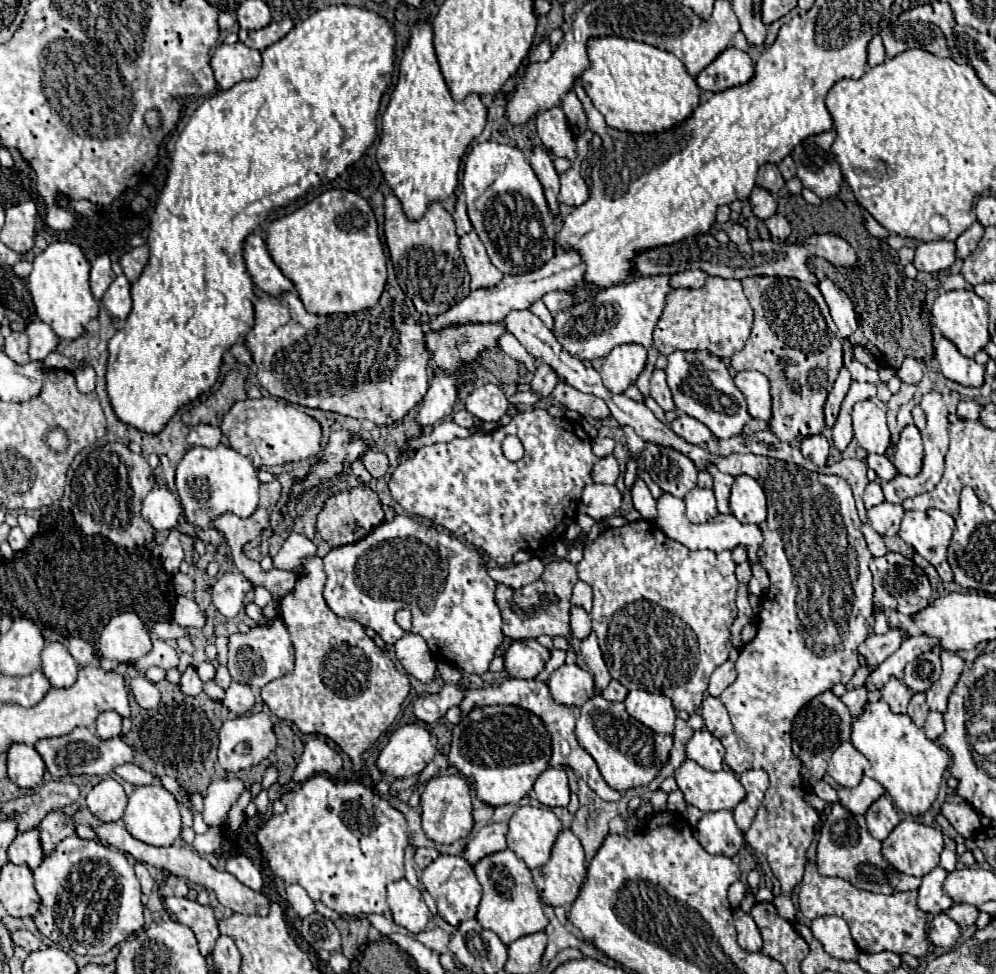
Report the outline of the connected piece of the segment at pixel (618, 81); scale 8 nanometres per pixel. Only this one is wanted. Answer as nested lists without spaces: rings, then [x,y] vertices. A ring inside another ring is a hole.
[[[598,36],[588,40],[588,58],[590,68],[582,72],[580,82],[610,128],[644,134],[662,132],[686,120],[698,106],[700,88],[696,80],[670,52],[620,36]]]

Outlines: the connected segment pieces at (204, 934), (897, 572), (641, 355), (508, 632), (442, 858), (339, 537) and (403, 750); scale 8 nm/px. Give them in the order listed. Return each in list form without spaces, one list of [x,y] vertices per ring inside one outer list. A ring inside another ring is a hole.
[[[168,896],[168,898],[164,898],[164,902],[166,902],[166,908],[176,916],[178,922],[192,928],[202,956],[208,956],[214,950],[214,942],[220,934],[218,922],[214,918],[214,910],[210,906],[202,906],[194,900],[176,898],[176,896]]]
[[[888,552],[886,556],[872,558],[870,570],[874,574],[874,612],[878,612],[878,610],[880,612],[900,610],[900,612],[906,612],[906,614],[914,614],[916,610],[926,608],[926,604],[930,600],[930,582],[926,578],[924,570],[918,568],[912,560],[904,558],[902,554]]]
[[[622,344],[616,346],[604,358],[600,376],[610,392],[622,394],[630,384],[638,380],[644,366],[646,366],[646,348],[640,344]]]
[[[552,560],[546,564],[540,580],[522,586],[520,590],[506,588],[504,584],[498,584],[496,588],[496,604],[502,612],[504,620],[504,636],[512,640],[528,640],[538,638],[540,634],[548,636],[570,636],[570,596],[572,588],[578,582],[576,564],[568,560]]]
[[[440,854],[422,874],[424,888],[430,892],[438,906],[438,914],[452,926],[458,926],[464,920],[470,920],[476,916],[476,908],[482,898],[482,886],[474,876],[472,866],[462,856],[448,856]]]
[[[358,486],[358,488],[352,488],[350,492],[340,492],[340,494],[332,496],[330,500],[326,500],[322,512],[318,514],[316,530],[332,548],[336,548],[336,546],[344,546],[344,544],[362,540],[382,520],[384,520],[384,512],[382,512],[376,492],[372,492],[368,486]]]
[[[406,724],[390,736],[376,764],[384,774],[406,778],[420,774],[434,756],[436,736],[420,724]]]

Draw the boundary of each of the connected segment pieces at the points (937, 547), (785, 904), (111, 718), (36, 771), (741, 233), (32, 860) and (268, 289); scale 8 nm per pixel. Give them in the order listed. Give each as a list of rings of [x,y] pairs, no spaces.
[[[908,510],[902,518],[900,538],[932,566],[940,566],[946,560],[952,530],[954,518],[942,510]]]
[[[780,896],[780,898],[774,898],[774,906],[778,908],[778,914],[786,920],[792,922],[792,916],[794,916],[794,904],[788,896]]]
[[[102,712],[96,718],[96,734],[102,740],[122,736],[122,716],[118,716],[118,712]]]
[[[12,744],[8,750],[8,778],[20,788],[36,788],[42,784],[46,764],[34,746]]]
[[[732,224],[728,228],[728,236],[734,244],[746,244],[748,242],[748,236],[746,236],[746,228],[742,228],[740,224]]]
[[[38,828],[18,834],[8,848],[8,860],[18,866],[28,866],[30,870],[36,870],[40,866],[42,858],[44,858],[44,854],[42,854]]]
[[[250,234],[246,238],[244,260],[246,260],[248,274],[252,276],[252,282],[258,288],[262,288],[266,294],[280,296],[282,292],[292,292],[294,290],[294,284],[276,266],[276,262],[272,260],[272,256],[266,248],[266,242],[260,236]]]

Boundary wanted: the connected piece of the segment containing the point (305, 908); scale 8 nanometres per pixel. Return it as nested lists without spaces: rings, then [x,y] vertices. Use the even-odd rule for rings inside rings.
[[[298,884],[288,886],[286,888],[286,900],[290,902],[290,906],[294,908],[294,912],[300,918],[306,918],[314,912],[314,902],[310,900],[310,896],[306,894],[306,890]]]

